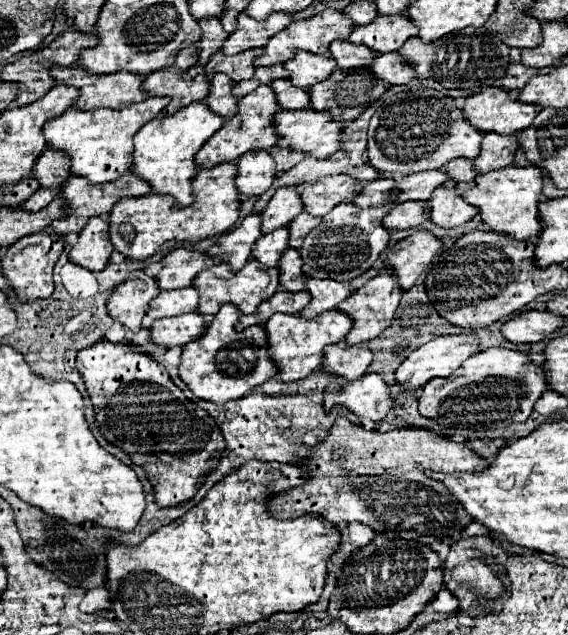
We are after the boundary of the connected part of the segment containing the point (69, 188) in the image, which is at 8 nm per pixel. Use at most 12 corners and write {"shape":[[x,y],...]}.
{"shape":[[126,173],[120,181],[68,177],[62,195],[70,215],[54,221],[60,235],[80,233],[90,217],[106,215],[124,197],[152,187]]}

